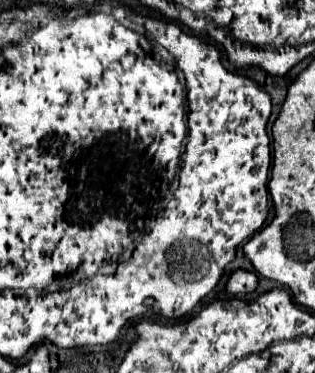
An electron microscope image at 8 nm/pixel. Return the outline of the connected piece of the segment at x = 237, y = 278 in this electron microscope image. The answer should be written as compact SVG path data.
M237 270L231 274L227 282L227 292L229 294L249 294L249 292L255 292L257 286L259 286L259 276L255 272Z

